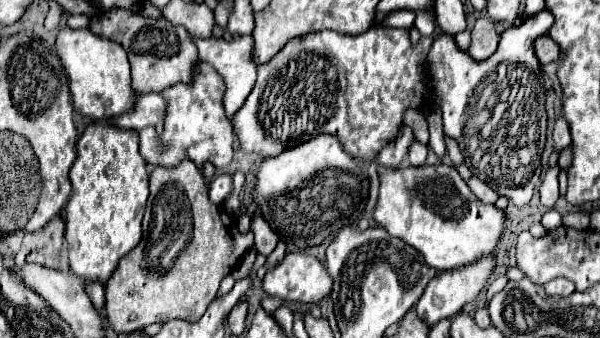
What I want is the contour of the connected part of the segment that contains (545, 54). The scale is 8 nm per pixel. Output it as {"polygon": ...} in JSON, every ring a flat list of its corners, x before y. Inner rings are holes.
{"polygon":[[542,36,542,38,538,38,534,50,536,50,536,56,538,56,538,60,540,60,542,64,556,62,558,56,560,56,560,48,558,48,558,44,556,44,550,36]]}

